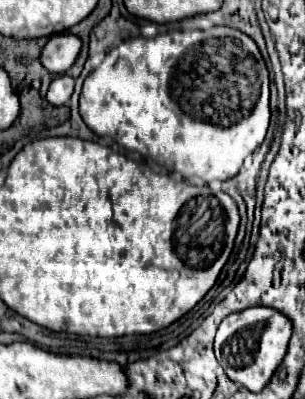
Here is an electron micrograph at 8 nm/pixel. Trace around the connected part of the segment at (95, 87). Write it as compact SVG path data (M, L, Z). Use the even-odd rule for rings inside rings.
M213 26L209 30L177 30L177 32L169 32L169 34L159 34L155 38L129 38L123 44L119 44L117 48L113 48L105 60L101 62L99 68L95 68L89 76L87 76L82 90L81 98L79 98L79 110L81 110L81 118L83 122L97 134L97 136L109 136L113 138L118 145L127 151L138 152L142 156L153 158L157 164L167 166L169 170L179 172L185 178L197 176L205 182L211 180L229 180L233 178L245 156L251 154L255 148L259 148L259 144L263 142L267 128L269 128L269 72L267 66L261 58L261 52L257 48L257 44L243 32L235 30L235 28L227 28L227 26Z

